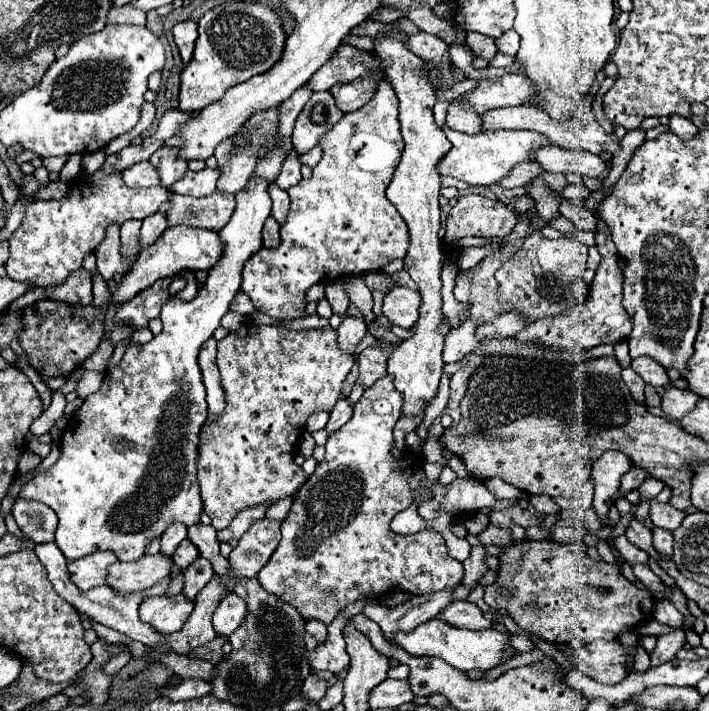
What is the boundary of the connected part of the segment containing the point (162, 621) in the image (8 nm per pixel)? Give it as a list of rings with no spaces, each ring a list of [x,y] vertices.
[[[176,594],[174,598],[168,596],[150,596],[144,598],[140,604],[140,614],[144,622],[150,622],[160,634],[172,634],[182,630],[184,622],[192,614],[194,602],[186,596]]]

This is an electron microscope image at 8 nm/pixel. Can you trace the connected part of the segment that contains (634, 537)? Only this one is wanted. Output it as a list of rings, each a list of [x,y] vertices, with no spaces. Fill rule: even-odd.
[[[630,520],[630,524],[626,526],[626,538],[628,538],[634,546],[638,546],[638,548],[642,548],[642,550],[646,550],[650,556],[658,558],[658,554],[654,554],[654,546],[652,546],[652,532],[650,532],[650,528],[646,528],[644,524],[640,524],[638,520]]]

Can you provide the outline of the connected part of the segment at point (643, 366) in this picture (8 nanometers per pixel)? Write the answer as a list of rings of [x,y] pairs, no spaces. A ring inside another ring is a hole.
[[[640,356],[640,358],[634,358],[632,360],[632,368],[642,376],[642,380],[646,384],[652,384],[654,388],[664,388],[670,384],[668,376],[666,376],[666,370],[652,358],[648,356]]]

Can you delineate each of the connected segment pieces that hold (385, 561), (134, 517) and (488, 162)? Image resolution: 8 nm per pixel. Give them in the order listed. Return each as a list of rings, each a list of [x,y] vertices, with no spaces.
[[[386,374],[362,394],[362,398],[354,406],[350,422],[346,422],[338,432],[328,436],[328,442],[324,446],[324,460],[316,466],[316,472],[306,480],[306,484],[296,492],[292,508],[280,526],[282,540],[268,564],[260,570],[258,580],[264,590],[292,604],[306,620],[314,618],[324,624],[330,624],[342,608],[356,602],[370,590],[378,596],[386,592],[430,594],[458,586],[462,580],[462,562],[448,556],[440,532],[420,530],[412,536],[402,536],[390,530],[392,518],[404,508],[412,506],[414,490],[426,486],[426,474],[422,468],[424,458],[414,456],[410,452],[402,458],[396,458],[392,454],[392,430],[400,416],[402,394],[394,388],[392,378]]]
[[[262,178],[250,180],[246,188],[236,194],[236,210],[230,222],[218,232],[222,242],[220,262],[208,270],[204,288],[190,302],[172,296],[162,306],[162,332],[146,344],[128,344],[124,358],[106,370],[100,390],[84,398],[80,410],[68,418],[58,462],[50,470],[36,474],[20,492],[20,498],[44,502],[56,512],[56,544],[66,558],[74,560],[90,552],[110,550],[120,562],[134,562],[144,556],[146,546],[154,538],[162,536],[170,522],[182,522],[186,526],[200,522],[202,498],[196,480],[196,458],[198,432],[208,418],[208,406],[202,374],[196,364],[198,350],[220,326],[220,318],[228,312],[230,302],[240,290],[244,262],[262,248],[260,234],[270,216],[270,208],[268,182]]]
[[[448,126],[442,128],[452,142],[452,150],[438,162],[438,174],[440,176],[452,176],[456,180],[468,182],[468,184],[496,184],[498,178],[504,178],[506,172],[510,172],[516,164],[532,160],[532,154],[538,146],[546,146],[546,138],[542,134],[534,134],[530,130],[498,130],[498,132],[480,132],[480,134],[464,134],[456,132]]]

